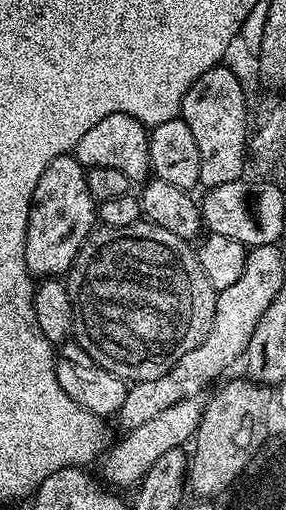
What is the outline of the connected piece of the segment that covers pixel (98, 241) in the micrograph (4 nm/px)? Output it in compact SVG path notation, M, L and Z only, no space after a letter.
M141 219L130 227L118 227L117 229L100 227L89 233L66 280L68 280L68 297L72 300L70 316L75 344L82 346L86 355L90 355L90 359L94 359L94 363L106 367L106 371L118 375L126 383L149 381L166 375L166 371L174 368L178 359L182 359L182 355L186 355L186 351L194 351L194 347L198 347L202 343L202 339L206 339L206 335L210 335L210 327L214 323L218 290L210 287L210 279L206 279L206 271L202 271L197 250L189 242L178 239L178 235L170 235L170 231L166 231L166 227L158 227L147 219Z

